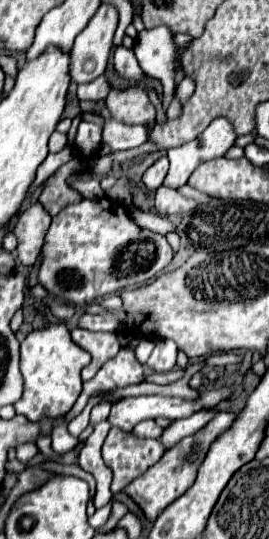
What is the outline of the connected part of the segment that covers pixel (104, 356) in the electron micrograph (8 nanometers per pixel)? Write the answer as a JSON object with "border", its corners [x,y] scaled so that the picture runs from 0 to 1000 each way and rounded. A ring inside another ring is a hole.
{"border":[[[275,610],[268,633],[342,659],[342,670],[305,685],[305,707],[342,703],[364,692],[364,685],[446,647],[446,636],[416,618],[342,618],[320,610]]]}

